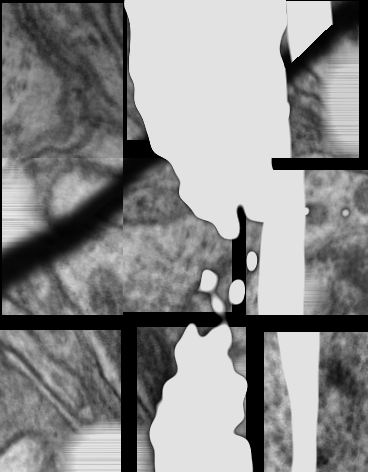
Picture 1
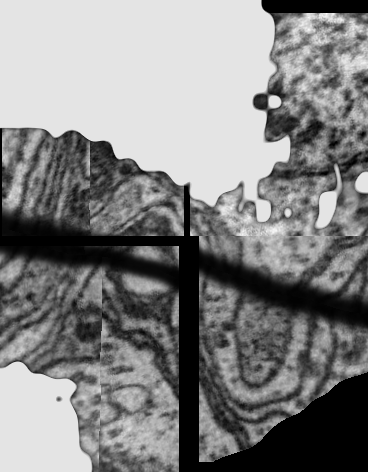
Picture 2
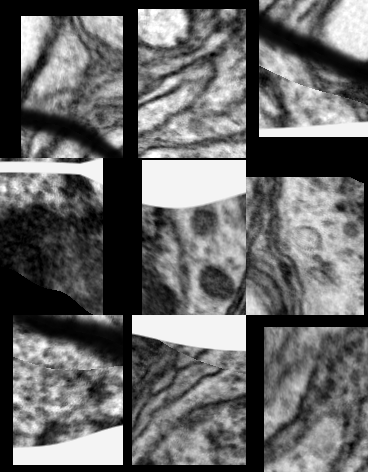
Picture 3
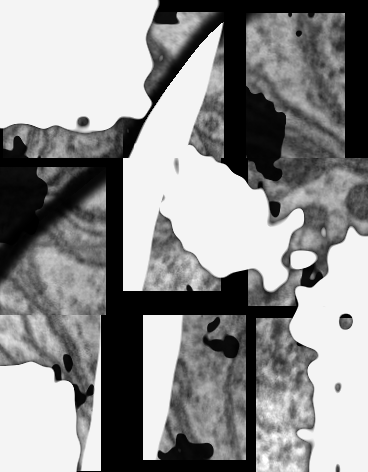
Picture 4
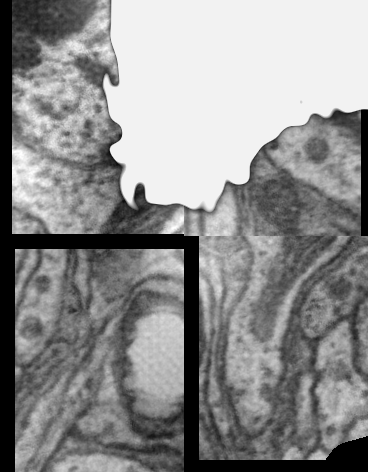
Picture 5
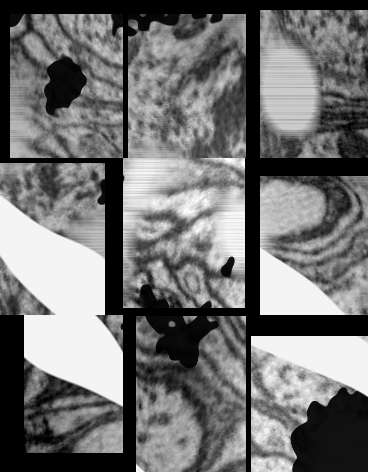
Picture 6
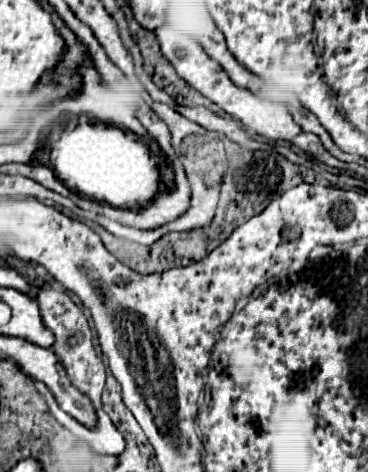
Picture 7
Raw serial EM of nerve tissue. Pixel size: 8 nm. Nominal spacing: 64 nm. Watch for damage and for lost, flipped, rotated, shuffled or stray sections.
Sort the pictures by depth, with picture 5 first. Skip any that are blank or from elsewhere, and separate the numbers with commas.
5, 7, 1, 3, 6, 2, 4

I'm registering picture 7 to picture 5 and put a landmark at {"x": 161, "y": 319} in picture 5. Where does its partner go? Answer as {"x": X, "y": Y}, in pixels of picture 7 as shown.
{"x": 134, "y": 174}

